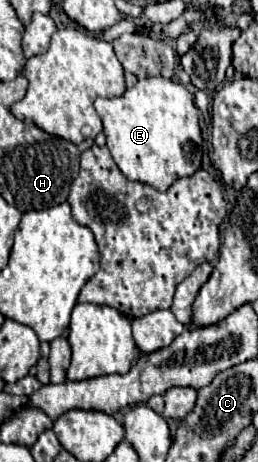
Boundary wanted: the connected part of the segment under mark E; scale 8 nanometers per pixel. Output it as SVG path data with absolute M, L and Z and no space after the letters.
M145 77L121 97L95 99L95 109L103 121L107 147L129 181L141 181L157 191L167 191L177 179L201 169L199 109L193 103L193 95L181 83Z

